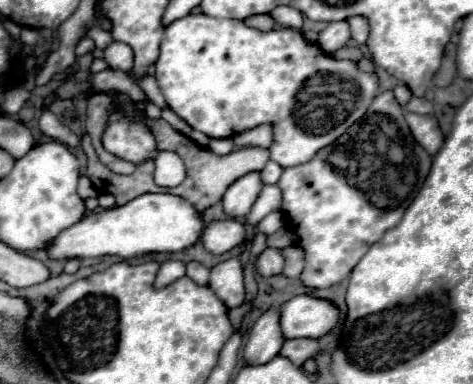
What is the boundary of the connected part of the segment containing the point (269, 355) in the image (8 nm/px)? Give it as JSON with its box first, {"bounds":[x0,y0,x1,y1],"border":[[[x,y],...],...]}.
{"bounds":[245,308,283,366],"border":[[[275,308],[267,310],[251,328],[249,340],[245,344],[245,364],[259,366],[273,360],[283,346],[283,336],[279,336],[279,320],[275,320]]]}

